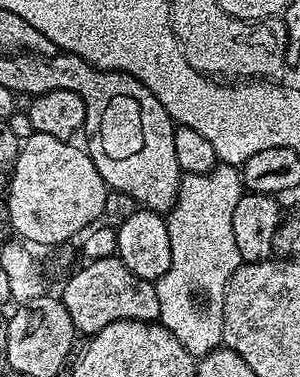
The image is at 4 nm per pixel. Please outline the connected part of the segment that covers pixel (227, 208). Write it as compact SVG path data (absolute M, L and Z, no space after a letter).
M223 162L211 169L207 173L189 173L186 174L179 181L179 189L177 190L177 198L171 211L166 213L165 219L167 222L167 229L169 230L169 250L171 251L171 261L169 262L169 270L165 270L165 274L160 280L154 281L155 289L157 290L157 302L161 302L161 314L158 318L158 323L165 326L165 330L169 330L169 334L173 334L173 338L177 338L177 342L181 342L181 346L185 346L185 350L189 350L189 354L196 358L208 356L214 348L220 347L223 344L223 317L215 314L215 316L206 316L203 313L203 304L199 299L204 296L207 300L215 300L215 302L222 301L223 291L227 288L229 278L233 278L233 274L239 269L241 263L239 258L239 251L237 250L237 242L233 239L233 210L237 207L237 202L245 195L243 186L243 177L238 167L232 166L230 163Z

